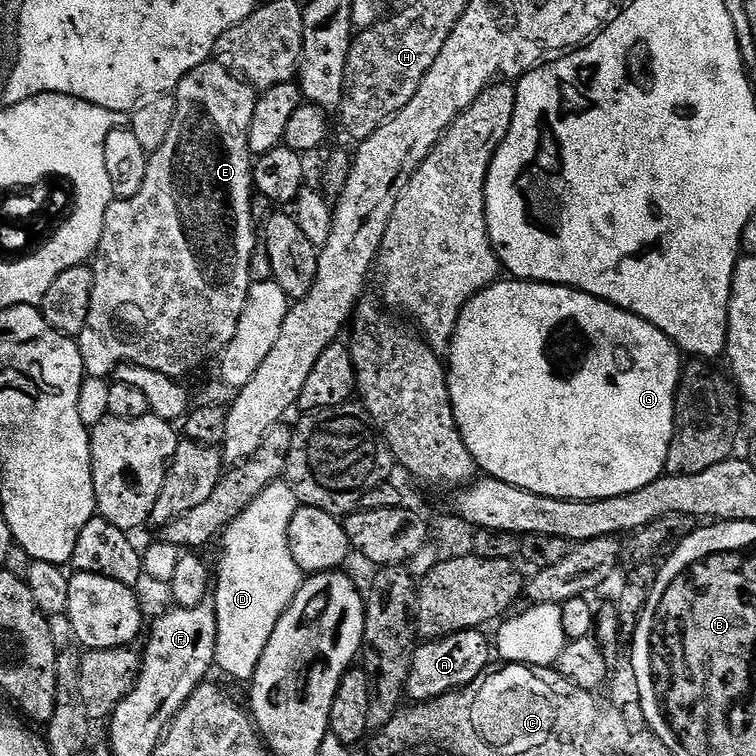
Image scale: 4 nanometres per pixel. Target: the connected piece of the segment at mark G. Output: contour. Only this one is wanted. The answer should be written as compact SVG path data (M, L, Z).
M501 278L466 302L454 326L452 345L446 353L446 371L454 422L458 422L462 442L466 442L466 450L470 450L477 469L483 475L559 500L618 498L622 494L642 490L642 486L650 486L650 482L665 475L666 458L676 434L676 391L680 385L682 353L673 340L658 330L658 326L650 326L650 322L638 318L633 312L577 288L567 288L565 284L536 284L533 280Z

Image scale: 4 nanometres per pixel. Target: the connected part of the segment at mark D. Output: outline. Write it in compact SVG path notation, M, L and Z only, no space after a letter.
M277 482L266 486L231 526L232 564L222 565L220 573L215 573L214 603L218 622L215 667L232 680L252 681L274 626L303 584L304 573L290 554L288 537L290 522L301 506L292 487Z

